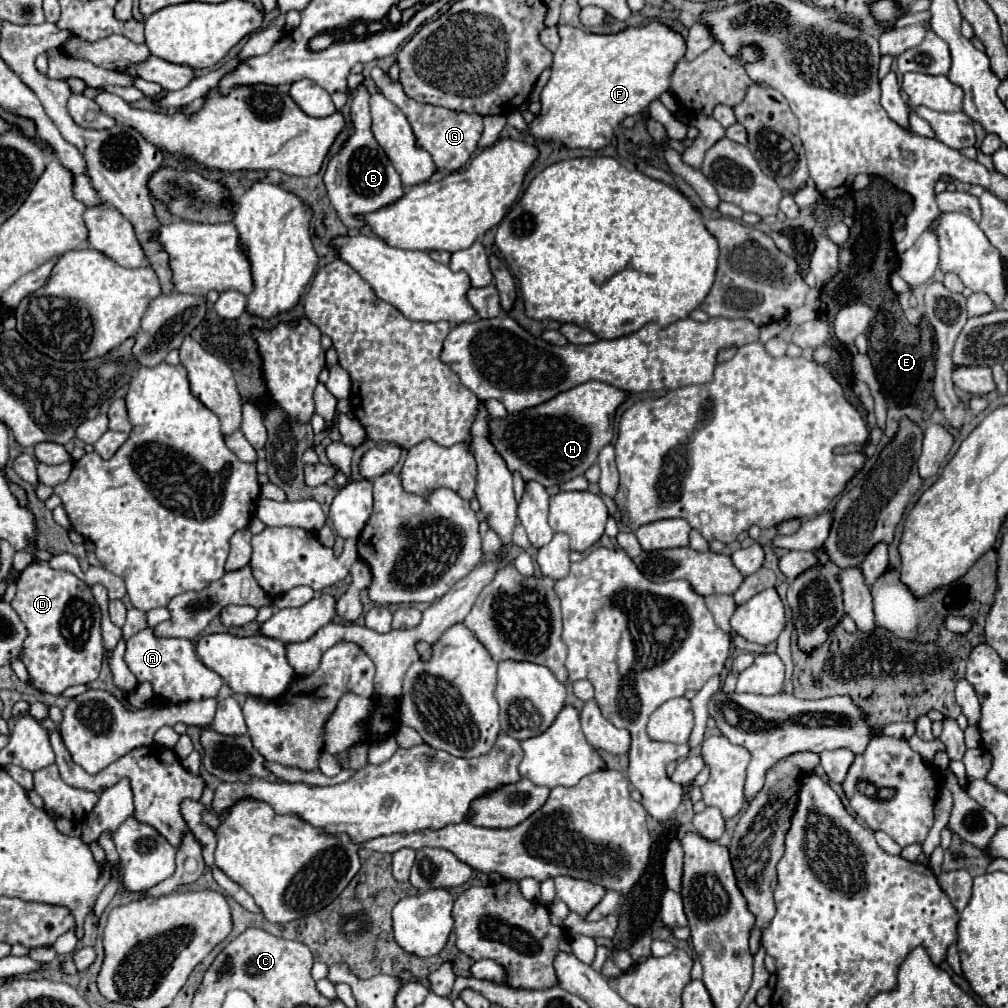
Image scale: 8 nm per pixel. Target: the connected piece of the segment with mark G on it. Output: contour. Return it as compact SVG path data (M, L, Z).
M380 67L372 69L372 79L374 83L380 87L380 91L384 93L384 97L388 101L392 101L410 121L414 137L416 137L416 145L424 151L430 153L436 171L442 173L454 173L458 169L462 169L466 165L466 161L472 157L472 153L478 147L478 141L482 137L482 117L474 115L474 113L456 113L444 107L434 107L434 105L422 105L412 101L404 89L400 81L392 81L388 73L384 73Z

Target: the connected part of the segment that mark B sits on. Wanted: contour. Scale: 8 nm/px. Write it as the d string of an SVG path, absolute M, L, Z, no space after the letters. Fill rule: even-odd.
M360 83L356 87L356 91L352 93L352 103L350 103L350 115L356 125L356 133L346 141L342 151L330 159L328 169L324 173L328 197L334 205L334 209L338 211L342 223L348 229L352 229L352 227L364 229L366 223L360 219L362 213L380 211L380 209L396 203L404 195L404 187L400 183L396 169L392 167L390 159L386 157L386 153L382 151L382 147L378 145L378 141L374 139L374 135L370 131L368 99L370 99L370 93L364 87L364 83Z

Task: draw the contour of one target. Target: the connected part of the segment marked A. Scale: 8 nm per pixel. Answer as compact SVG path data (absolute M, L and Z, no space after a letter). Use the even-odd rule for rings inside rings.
M152 627L138 631L126 641L124 661L138 679L138 683L152 685L154 697L174 697L174 703L192 701L192 697L196 697L196 701L214 699L218 697L224 683L218 673L210 671L204 663L200 663L200 659L194 653L192 641L176 637L156 637Z

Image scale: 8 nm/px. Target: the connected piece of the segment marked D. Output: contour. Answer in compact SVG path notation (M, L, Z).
M44 561L30 563L18 579L18 591L12 609L26 625L28 637L22 643L20 661L30 675L30 687L60 695L64 689L98 679L104 661L104 643L100 633L100 607L90 587L70 571L54 571Z

